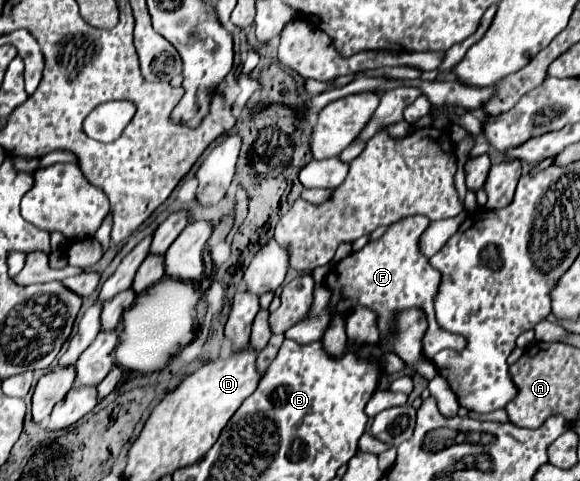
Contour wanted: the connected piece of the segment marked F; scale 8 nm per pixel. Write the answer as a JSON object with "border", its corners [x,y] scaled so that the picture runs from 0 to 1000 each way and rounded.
{"border":[[[712,447],[698,459],[684,459],[684,468],[674,468],[653,501],[633,505],[622,522],[612,522],[588,547],[581,547],[578,563],[571,559],[564,572],[564,597],[574,609],[574,626],[567,630],[571,651],[598,655],[602,642],[629,634],[650,651],[660,701],[674,688],[681,647],[726,638],[736,651],[740,667],[740,684],[729,705],[729,730],[740,746],[747,746],[747,738],[760,726],[798,726],[802,705],[788,701],[784,692],[757,684],[757,676],[750,672],[747,622],[760,588],[760,568],[747,559],[740,551],[740,538],[722,522],[722,497],[740,468],[743,459],[733,447]]]}

